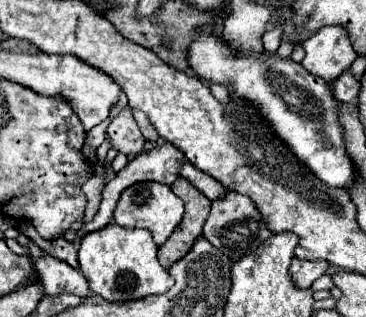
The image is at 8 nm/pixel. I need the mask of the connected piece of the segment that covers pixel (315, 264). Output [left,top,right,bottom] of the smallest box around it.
[290,257,328,289]

